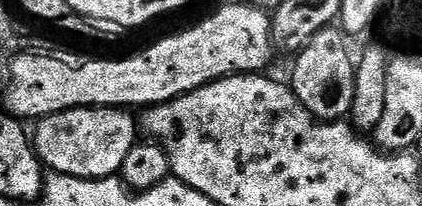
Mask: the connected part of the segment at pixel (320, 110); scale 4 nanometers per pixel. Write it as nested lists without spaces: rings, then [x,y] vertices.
[[[330,26],[313,36],[313,40],[296,55],[293,76],[289,84],[295,97],[316,121],[334,122],[344,119],[351,111],[356,92],[355,62],[345,44],[346,37],[336,27]]]

